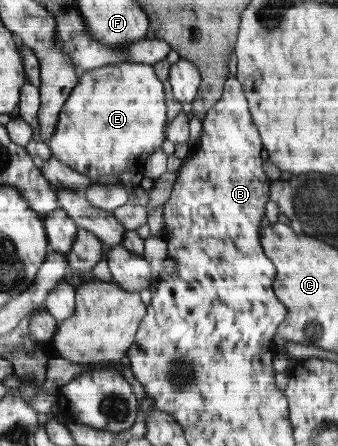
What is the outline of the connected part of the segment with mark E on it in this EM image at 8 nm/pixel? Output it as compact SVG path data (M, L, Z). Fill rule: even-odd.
M111 63L80 75L77 87L70 93L48 147L51 155L76 173L92 180L105 174L121 174L121 170L139 170L151 154L161 150L165 140L167 106L163 82L153 65Z

